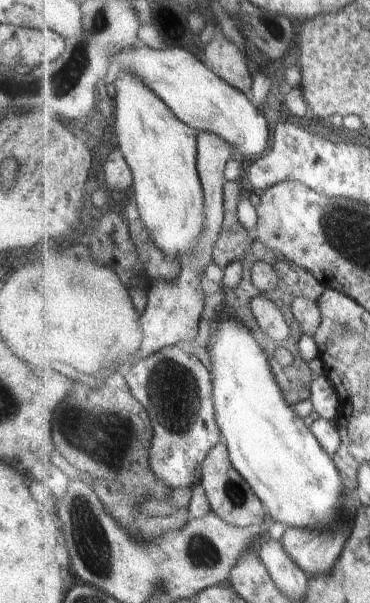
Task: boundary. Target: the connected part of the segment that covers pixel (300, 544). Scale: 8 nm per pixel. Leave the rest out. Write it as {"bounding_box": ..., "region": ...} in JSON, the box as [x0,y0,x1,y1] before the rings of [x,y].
{"bounding_box":[281,525,351,577],"region":[[[349,525],[337,527],[334,533],[289,527],[281,537],[281,542],[308,576],[314,577],[332,573],[335,563],[343,556],[351,531]]]}

